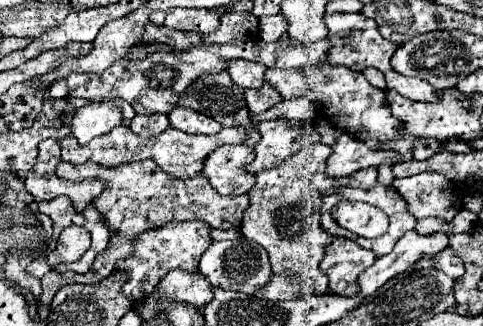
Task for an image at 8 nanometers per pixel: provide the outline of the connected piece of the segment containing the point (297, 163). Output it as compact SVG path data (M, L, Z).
M313 143L285 159L281 165L255 173L255 185L249 191L249 207L245 209L241 223L241 233L245 239L255 241L267 249L275 273L291 273L305 279L301 289L303 297L327 293L327 277L319 269L323 249L333 241L333 237L321 229L321 205L325 193L337 193L337 189L345 185L359 189L371 189L377 185L375 167L357 171L353 179L329 179L325 175L325 161L329 155L329 145Z

